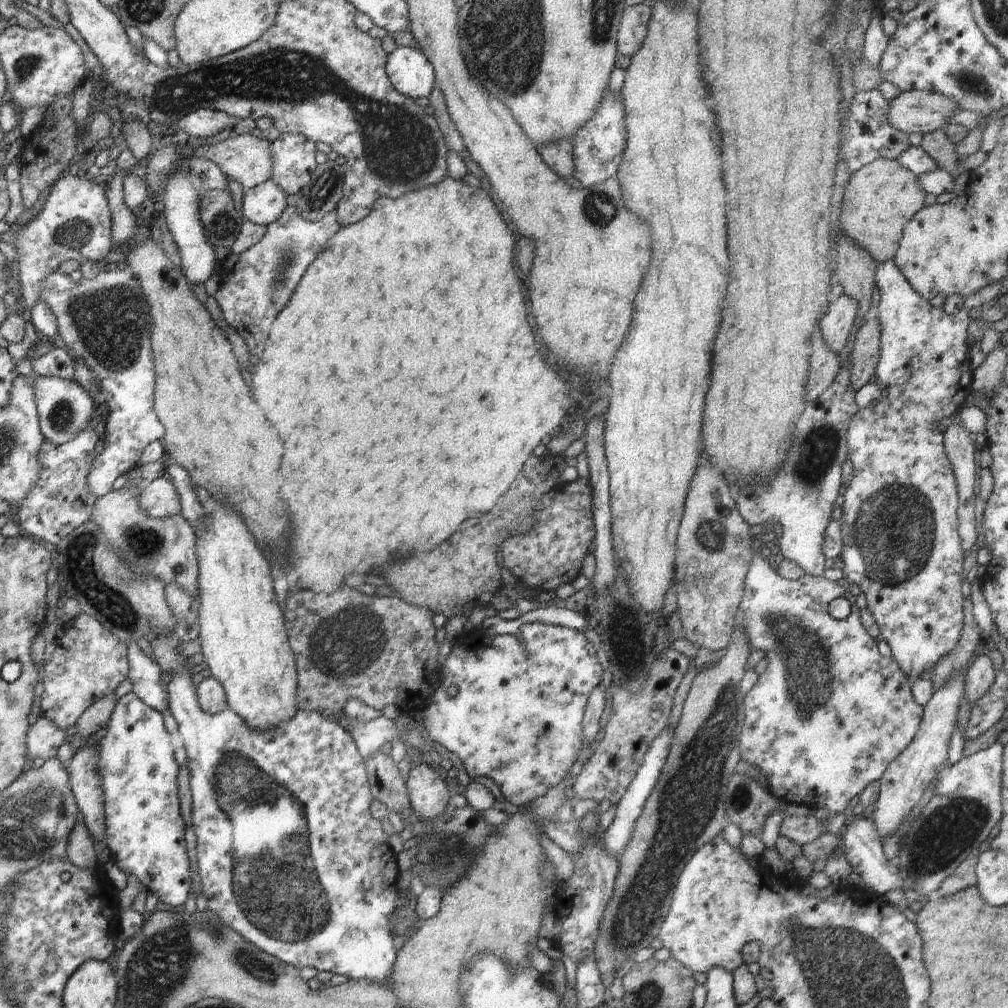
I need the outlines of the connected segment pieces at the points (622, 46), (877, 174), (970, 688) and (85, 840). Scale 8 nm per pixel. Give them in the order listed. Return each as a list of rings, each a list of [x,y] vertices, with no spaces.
[[[648,3],[627,6],[622,13],[616,40],[617,51],[624,56],[636,54],[642,40],[646,38],[646,22],[650,18],[650,8],[644,4]]]
[[[878,159],[870,162],[860,170],[851,173],[850,180],[845,183],[842,208],[839,211],[840,232],[844,236],[852,238],[852,242],[856,242],[868,254],[872,254],[872,258],[877,263],[893,260],[899,247],[900,238],[902,238],[904,226],[914,218],[916,212],[925,207],[924,198],[926,198],[926,192],[920,188],[918,175],[910,169],[904,168],[897,159]]]
[[[988,655],[976,656],[968,666],[966,673],[965,696],[968,702],[976,704],[995,681],[997,670]]]
[[[83,820],[78,821],[72,829],[72,834],[68,835],[68,846],[65,846],[67,859],[74,866],[82,870],[99,870],[100,862],[97,852],[94,850],[92,836]]]

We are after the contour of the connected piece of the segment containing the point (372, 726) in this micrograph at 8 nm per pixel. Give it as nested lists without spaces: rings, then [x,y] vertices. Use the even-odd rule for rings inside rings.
[[[340,710],[336,722],[354,739],[363,759],[372,758],[372,754],[392,740],[402,741],[402,736],[406,732],[398,730],[394,719],[383,715],[368,722],[358,722],[358,720],[348,720],[344,710]]]

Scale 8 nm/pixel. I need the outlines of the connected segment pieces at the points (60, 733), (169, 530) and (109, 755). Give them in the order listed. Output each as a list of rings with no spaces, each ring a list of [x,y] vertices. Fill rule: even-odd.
[[[40,716],[28,729],[26,739],[28,763],[36,758],[48,760],[56,757],[58,748],[68,741],[66,737],[66,730],[60,730],[52,720]]]
[[[127,484],[122,489],[112,490],[104,496],[98,497],[94,508],[92,508],[92,522],[100,528],[100,532],[108,538],[110,546],[118,552],[122,552],[124,564],[130,564],[130,568],[138,574],[150,574],[148,578],[162,578],[165,586],[176,584],[180,590],[184,590],[188,596],[196,596],[198,590],[198,560],[196,558],[196,535],[190,523],[180,515],[168,516],[168,518],[150,518],[148,514],[142,512],[138,506],[138,488],[135,485]]]
[[[133,691],[120,697],[107,724],[106,735],[98,743],[98,776],[104,800],[104,826],[106,844],[116,866],[126,874],[134,874],[147,891],[160,902],[178,908],[188,900],[192,875],[190,858],[186,851],[184,827],[177,776],[179,765],[174,757],[170,732],[164,727],[161,712],[152,710]]]

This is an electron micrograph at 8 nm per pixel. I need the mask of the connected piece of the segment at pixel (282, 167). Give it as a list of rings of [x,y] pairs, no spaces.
[[[280,134],[280,136],[271,143],[270,152],[272,152],[272,182],[278,184],[280,190],[284,190],[286,195],[298,194],[310,180],[312,174],[319,165],[316,162],[316,144],[312,140],[308,140],[302,134]]]

